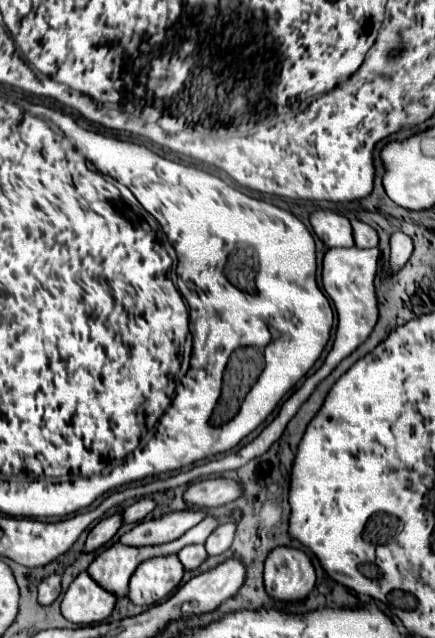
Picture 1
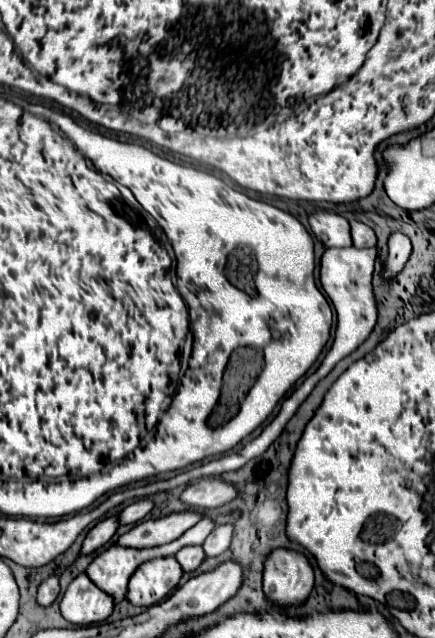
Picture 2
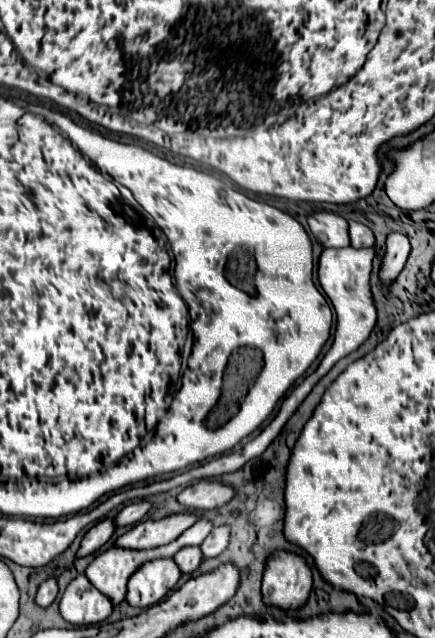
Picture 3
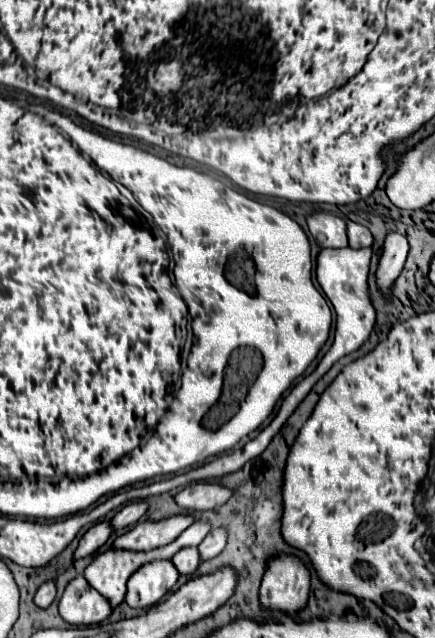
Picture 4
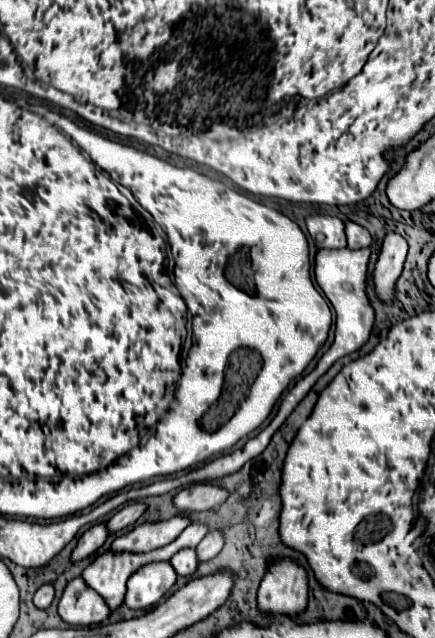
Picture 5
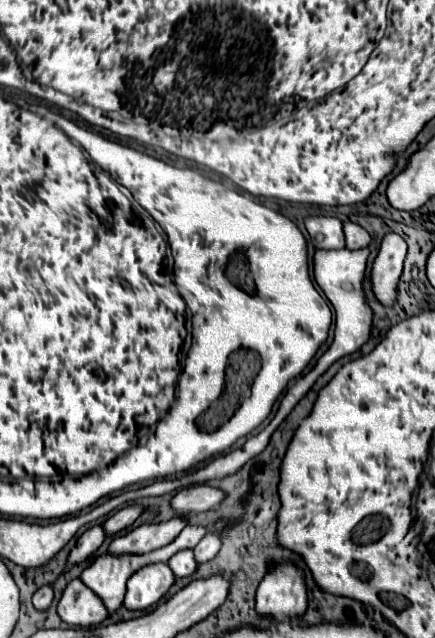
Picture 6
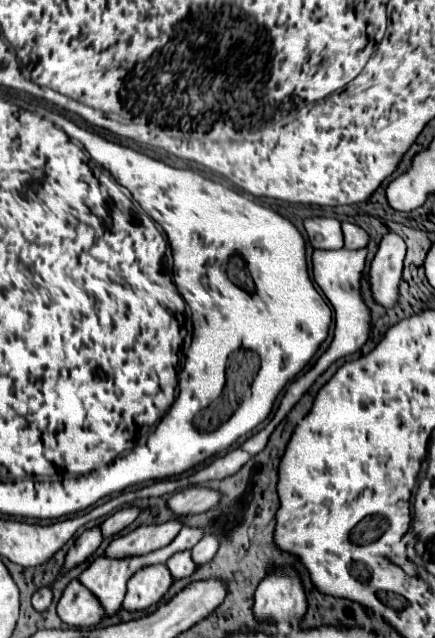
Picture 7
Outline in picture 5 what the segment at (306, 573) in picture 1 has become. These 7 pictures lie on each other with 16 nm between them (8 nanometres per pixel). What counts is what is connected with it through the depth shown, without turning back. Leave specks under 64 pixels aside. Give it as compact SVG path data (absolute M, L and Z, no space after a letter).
M292 560L272 564L258 588L258 610L274 616L296 616L306 610L306 570Z

